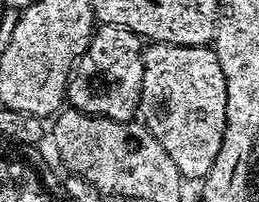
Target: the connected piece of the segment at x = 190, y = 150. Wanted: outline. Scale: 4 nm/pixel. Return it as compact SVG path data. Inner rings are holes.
M150 43L143 51L140 123L167 150L186 181L200 181L211 170L227 122L227 82L212 47Z

